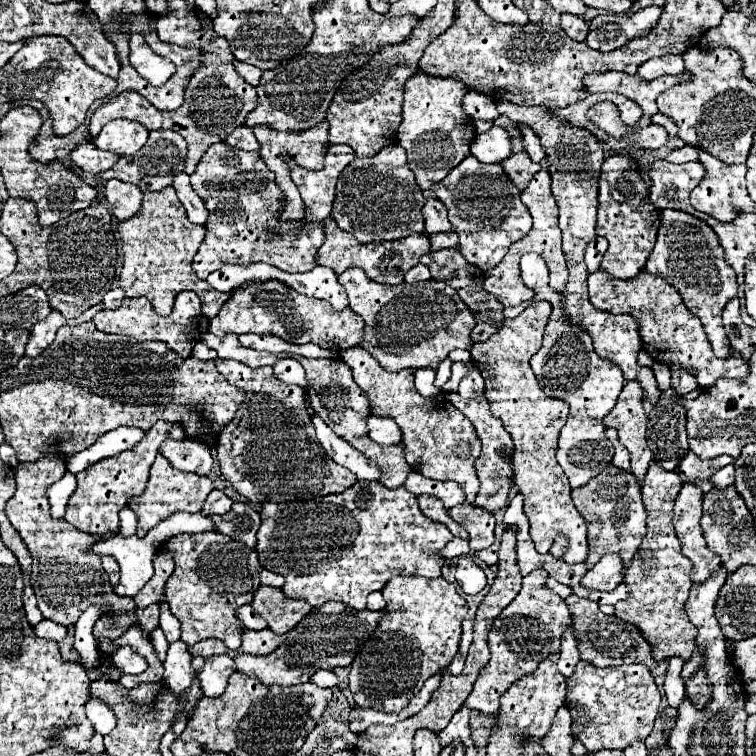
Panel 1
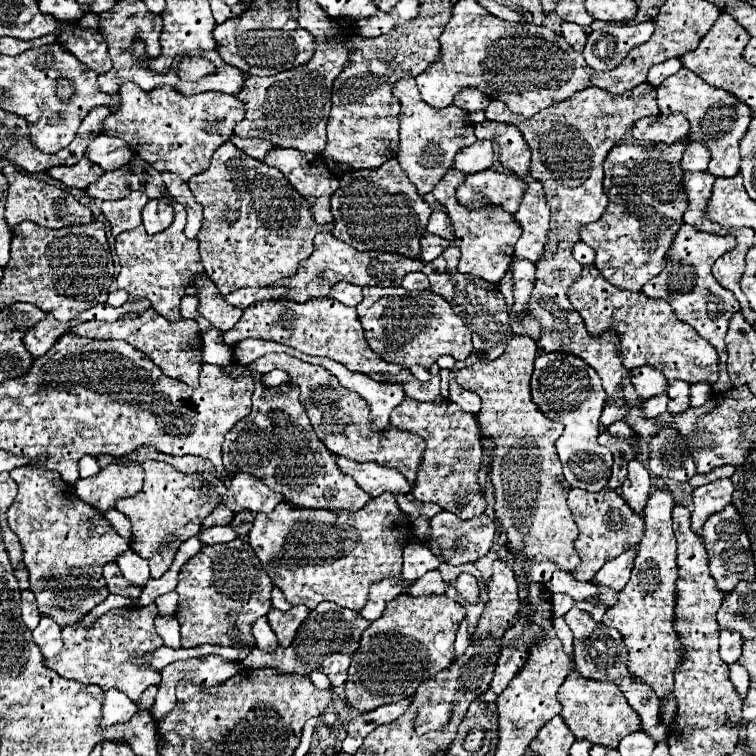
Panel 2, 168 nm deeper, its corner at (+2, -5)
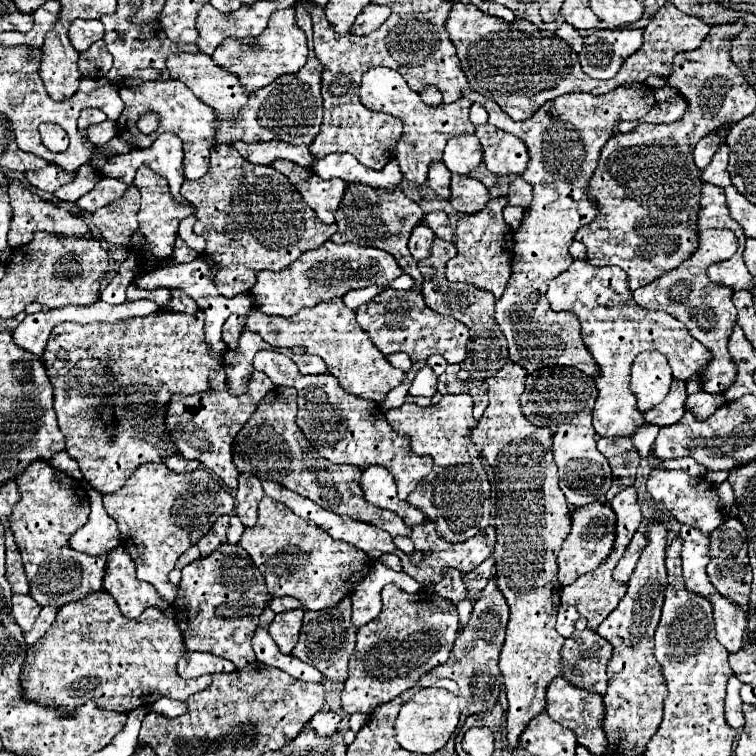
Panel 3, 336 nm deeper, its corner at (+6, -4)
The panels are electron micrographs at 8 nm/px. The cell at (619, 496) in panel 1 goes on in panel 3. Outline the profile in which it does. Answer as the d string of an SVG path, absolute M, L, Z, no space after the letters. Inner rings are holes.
M595 502L591 506L585 508L577 508L571 516L573 524L571 524L571 532L559 552L559 584L561 586L569 586L573 584L579 576L593 572L603 560L605 556L609 556L609 552L613 550L613 532L615 532L615 516L611 512L609 502Z

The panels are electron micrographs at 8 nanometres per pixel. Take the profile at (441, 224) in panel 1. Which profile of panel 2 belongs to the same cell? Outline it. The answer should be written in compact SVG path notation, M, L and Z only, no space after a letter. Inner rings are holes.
M433 211L433 213L431 213L429 223L427 223L427 231L433 233L433 235L441 235L441 237L445 237L445 239L453 239L451 221L449 221L447 213L443 213L443 211Z

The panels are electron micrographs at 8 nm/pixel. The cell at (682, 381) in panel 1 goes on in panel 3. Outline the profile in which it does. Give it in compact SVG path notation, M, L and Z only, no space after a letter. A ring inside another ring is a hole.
M673 380L671 384L671 390L669 394L665 396L665 400L657 406L653 406L649 412L643 414L645 422L647 424L655 424L655 426L671 426L671 424L677 424L681 420L681 416L685 414L685 408L683 408L683 402L687 398L687 392L685 392L685 382L681 380Z

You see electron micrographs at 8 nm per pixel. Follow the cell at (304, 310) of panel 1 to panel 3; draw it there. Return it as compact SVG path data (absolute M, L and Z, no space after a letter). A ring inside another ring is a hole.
M329 300L325 304L317 304L313 308L303 308L293 318L277 318L277 316L265 316L263 312L257 312L255 308L249 312L247 318L247 330L255 330L261 334L265 342L271 346L283 346L283 348L295 348L305 346L309 354L319 356L327 368L329 374L333 374L345 392L373 400L377 404L383 404L387 394L399 386L405 378L405 374L385 360L385 356L375 348L375 344L369 340L369 336L361 330L361 326L355 320L355 312L343 304L343 300Z

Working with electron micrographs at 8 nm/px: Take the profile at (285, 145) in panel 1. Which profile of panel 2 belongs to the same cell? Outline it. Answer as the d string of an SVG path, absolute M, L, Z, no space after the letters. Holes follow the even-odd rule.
M273 147L263 161L265 161L267 165L277 167L277 169L285 175L285 179L293 185L293 189L295 189L299 195L303 195L305 199L309 199L309 203L311 203L311 215L313 215L313 219L315 219L319 225L333 221L331 211L329 211L329 199L331 199L331 195L335 193L335 189L337 189L337 185L339 185L339 179L337 179L337 175L333 175L333 171L325 165L325 161L323 161L321 155L317 155L317 167L313 167L313 169L311 169L311 163L313 163L313 161L311 161L309 153L301 153L301 151L297 151L297 149Z

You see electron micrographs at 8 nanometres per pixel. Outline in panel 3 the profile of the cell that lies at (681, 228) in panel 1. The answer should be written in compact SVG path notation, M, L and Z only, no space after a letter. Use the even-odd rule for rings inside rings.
M703 230L701 246L689 260L685 260L685 264L677 266L675 270L667 272L665 276L657 278L651 284L633 292L633 298L637 300L637 304L641 308L663 310L663 312L675 316L677 320L681 320L687 326L689 334L695 340L703 342L703 346L711 352L711 360L699 374L701 390L705 390L709 394L723 394L729 388L729 384L733 384L737 378L737 368L727 350L727 342L729 342L731 330L737 320L737 310L735 310L735 304L731 302L733 290L725 284L711 282L707 276L707 268L711 264L729 260L735 252L737 252L737 238L731 230Z

